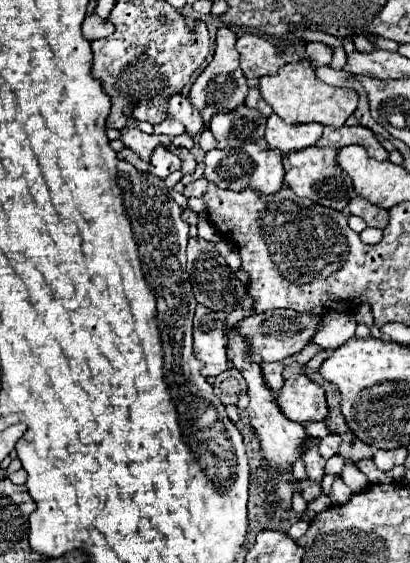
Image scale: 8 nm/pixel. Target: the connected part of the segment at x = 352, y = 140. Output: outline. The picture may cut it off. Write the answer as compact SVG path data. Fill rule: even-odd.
M325 126L325 132L323 132L323 136L317 144L337 148L337 150L343 148L343 146L349 146L349 144L359 144L367 150L369 156L373 156L377 160L387 160L389 158L387 150L377 142L375 134L365 126L341 126L341 128Z

